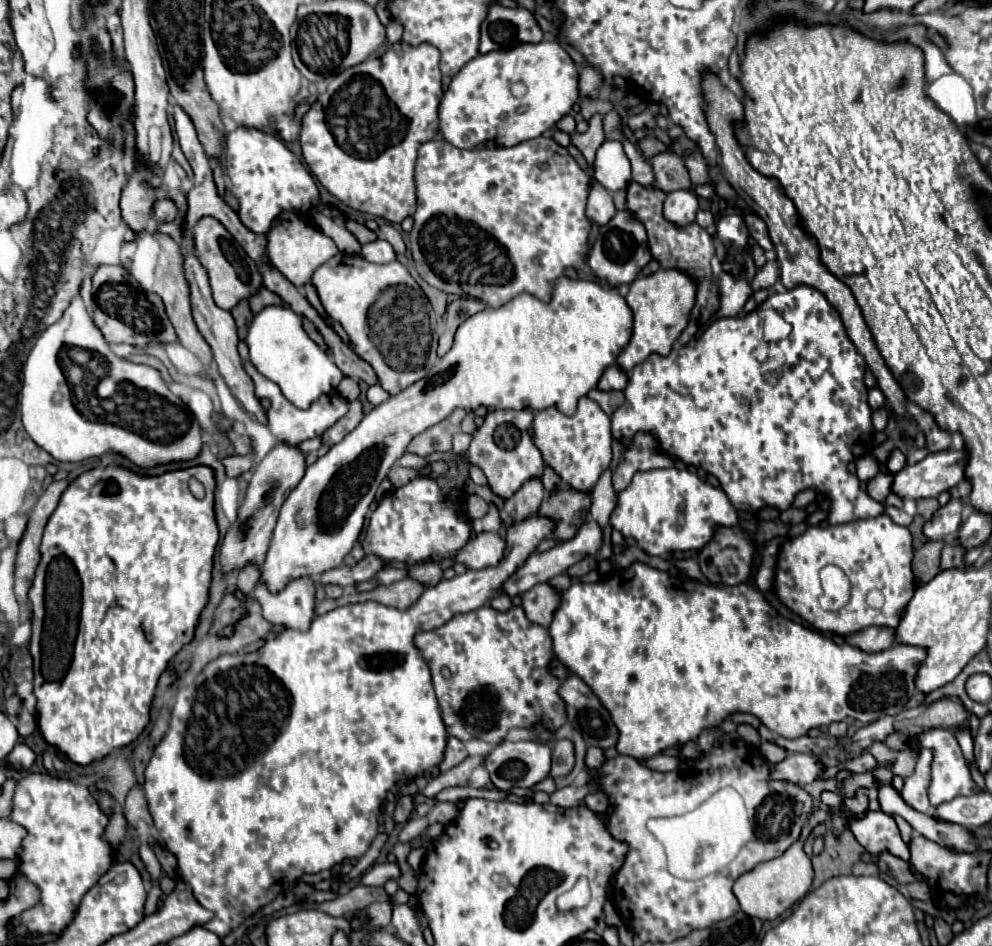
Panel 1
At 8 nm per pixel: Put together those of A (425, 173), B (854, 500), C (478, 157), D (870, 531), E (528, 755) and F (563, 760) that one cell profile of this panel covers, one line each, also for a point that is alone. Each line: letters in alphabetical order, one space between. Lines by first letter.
A C
B
D
E
F

